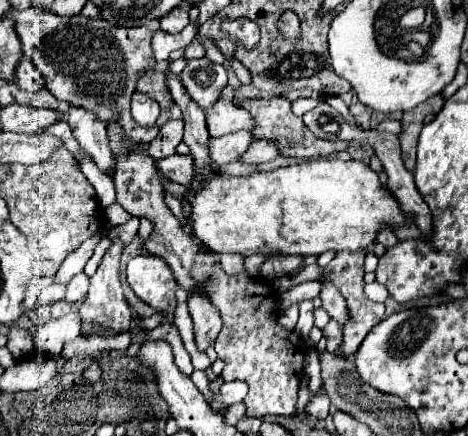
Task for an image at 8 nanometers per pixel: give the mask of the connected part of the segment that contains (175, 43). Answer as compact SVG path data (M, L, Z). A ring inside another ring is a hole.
M189 24L183 32L179 34L167 34L167 32L155 32L153 36L153 54L155 54L155 60L157 62L167 62L169 54L173 50L181 50L185 48L193 38L195 38L195 26Z

